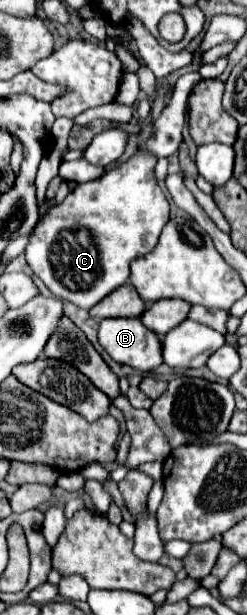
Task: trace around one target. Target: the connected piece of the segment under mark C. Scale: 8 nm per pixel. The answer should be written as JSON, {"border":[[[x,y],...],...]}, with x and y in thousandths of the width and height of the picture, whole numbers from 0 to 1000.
{"border":[[[563,244],[506,267],[490,267],[449,280],[425,280],[409,289],[344,299],[312,299],[255,328],[190,341],[190,348],[166,354],[166,361],[142,367],[117,387],[101,416],[134,446],[150,446],[215,478],[296,491],[312,501],[360,504],[441,475],[457,475],[466,468],[514,459],[530,423],[619,407],[652,380],[652,371],[684,358],[684,328],[619,286],[628,263],[636,257]]]}

